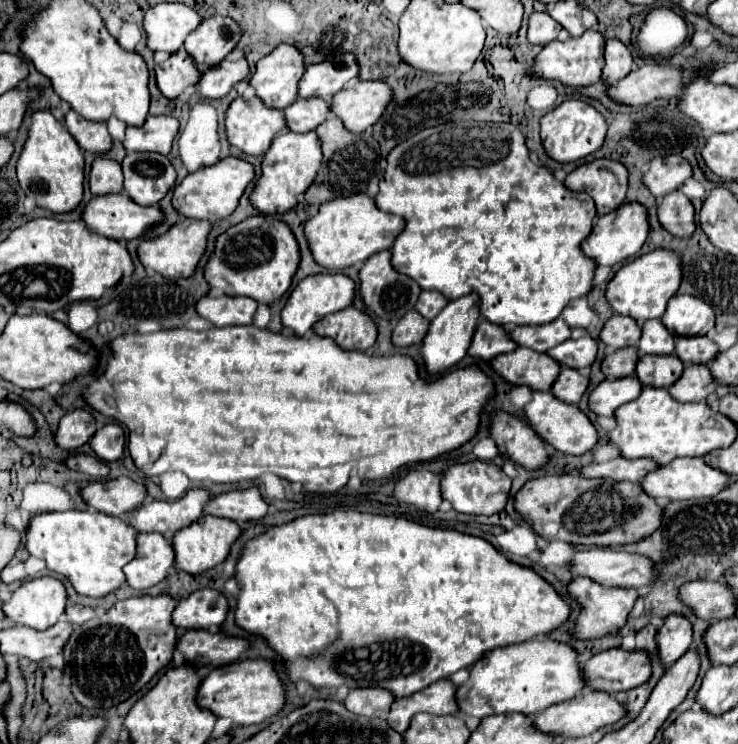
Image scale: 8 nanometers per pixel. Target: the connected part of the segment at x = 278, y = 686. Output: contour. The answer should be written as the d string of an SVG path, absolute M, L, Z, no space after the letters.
M244 658L234 664L226 664L222 668L216 668L212 674L208 674L198 690L198 704L202 708L212 710L216 716L232 718L236 726L250 726L260 724L278 712L282 712L286 704L288 692L286 686L280 680L280 674L276 670L276 662L268 658Z

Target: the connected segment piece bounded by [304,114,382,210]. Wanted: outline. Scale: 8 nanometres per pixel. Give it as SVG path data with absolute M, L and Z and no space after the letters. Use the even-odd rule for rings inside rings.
M330 114L318 128L316 128L318 136L322 136L322 166L318 170L318 176L314 180L314 184L308 188L308 194L304 198L304 202L316 210L318 204L326 202L328 198L332 200L334 196L348 196L354 192L364 192L368 188L368 182L374 174L380 174L380 162L382 162L382 154L378 148L378 142L372 136L364 136L364 134L354 134L348 132L346 126L342 124L342 120L334 114Z

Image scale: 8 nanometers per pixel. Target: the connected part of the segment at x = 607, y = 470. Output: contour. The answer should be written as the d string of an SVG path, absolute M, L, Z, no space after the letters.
M618 456L604 464L590 464L582 468L584 478L612 478L612 480L630 480L640 482L644 476L652 470L660 468L656 460L642 458L642 460L624 460L624 456Z

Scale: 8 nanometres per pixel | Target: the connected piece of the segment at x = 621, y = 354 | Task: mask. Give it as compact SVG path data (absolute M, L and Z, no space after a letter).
M620 348L612 354L608 354L602 362L602 372L606 378L624 378L636 374L636 362L638 362L638 348Z

